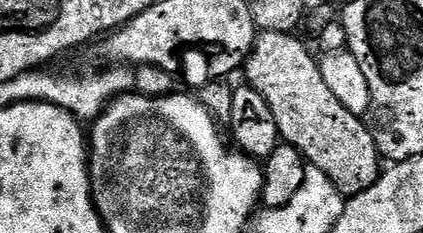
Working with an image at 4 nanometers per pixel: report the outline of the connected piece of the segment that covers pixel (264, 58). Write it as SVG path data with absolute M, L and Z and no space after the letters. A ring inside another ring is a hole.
M259 31L255 36L255 47L245 64L246 86L261 93L269 109L273 109L273 121L277 121L282 142L293 145L310 166L321 169L321 173L325 173L325 177L329 177L329 181L337 185L344 197L365 193L365 189L372 187L381 174L381 156L371 136L370 126L360 116L349 113L349 109L345 109L341 101L337 101L337 96L329 90L329 85L325 85L325 77L321 77L319 59L311 56L310 49L299 37L295 33L286 35Z

